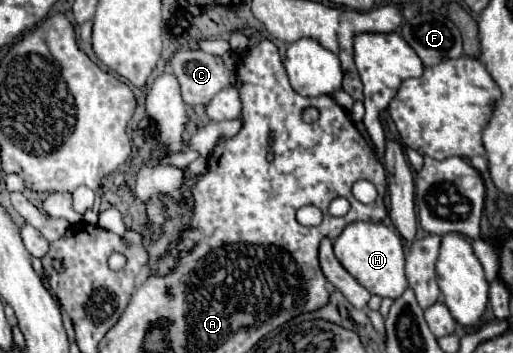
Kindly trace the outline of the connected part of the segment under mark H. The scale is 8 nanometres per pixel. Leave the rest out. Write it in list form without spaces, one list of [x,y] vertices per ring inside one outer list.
[[[351,223],[333,243],[339,263],[373,295],[397,299],[407,289],[405,249],[401,235],[383,223]]]

